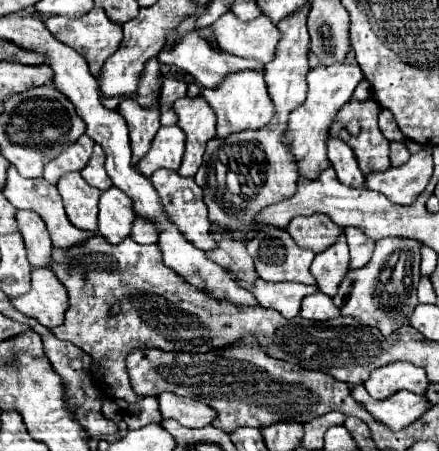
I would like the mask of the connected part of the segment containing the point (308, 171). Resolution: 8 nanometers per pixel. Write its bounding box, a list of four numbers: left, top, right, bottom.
[283,53,363,179]

